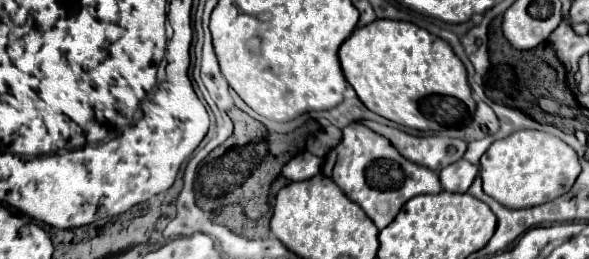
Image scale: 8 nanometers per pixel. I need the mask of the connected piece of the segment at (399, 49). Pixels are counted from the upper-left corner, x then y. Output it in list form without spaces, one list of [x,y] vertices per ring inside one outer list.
[[[376,19],[370,25],[358,27],[338,51],[340,65],[346,81],[354,87],[360,101],[374,113],[412,127],[418,131],[442,131],[442,129],[460,129],[468,125],[476,111],[476,101],[472,99],[472,89],[466,81],[466,69],[462,61],[454,55],[452,47],[440,37],[420,29],[412,23]]]

